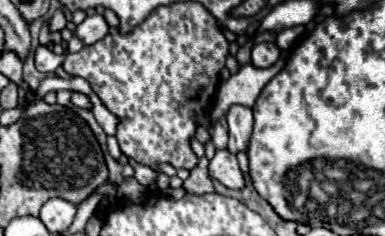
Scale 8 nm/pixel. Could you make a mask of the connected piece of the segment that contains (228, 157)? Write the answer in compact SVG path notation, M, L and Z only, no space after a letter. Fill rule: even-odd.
M228 149L214 153L214 157L210 159L210 165L208 165L208 171L210 171L210 177L222 181L230 189L244 187L244 177L238 167L236 155L232 155Z

